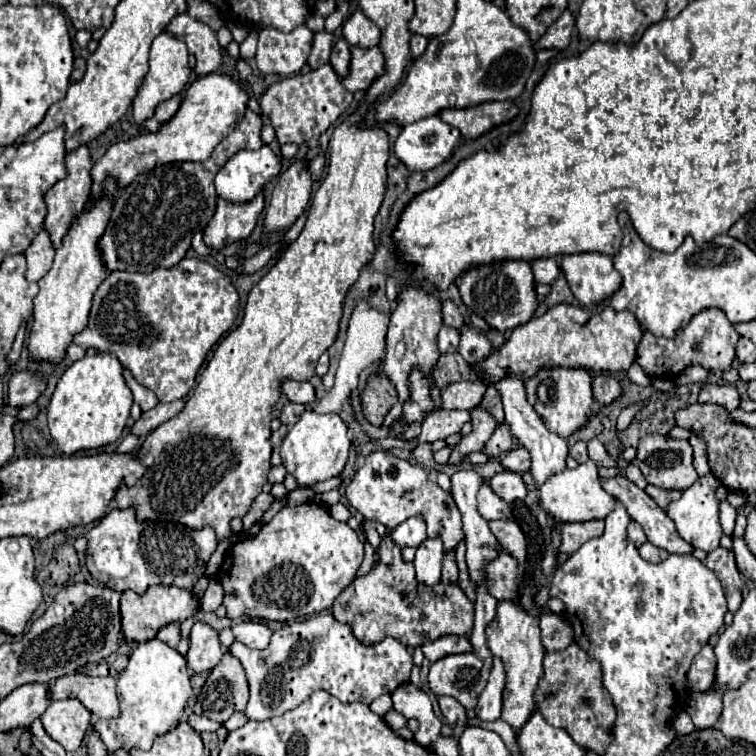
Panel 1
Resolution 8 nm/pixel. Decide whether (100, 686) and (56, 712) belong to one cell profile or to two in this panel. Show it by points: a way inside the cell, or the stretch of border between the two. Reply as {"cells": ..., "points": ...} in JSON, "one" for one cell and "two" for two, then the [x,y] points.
{"cells":"two","points":[[50,702],[70,698],[77,698],[79,699],[79,701],[81,701],[81,703],[83,703],[83,705],[89,711],[91,711],[93,719]]}

